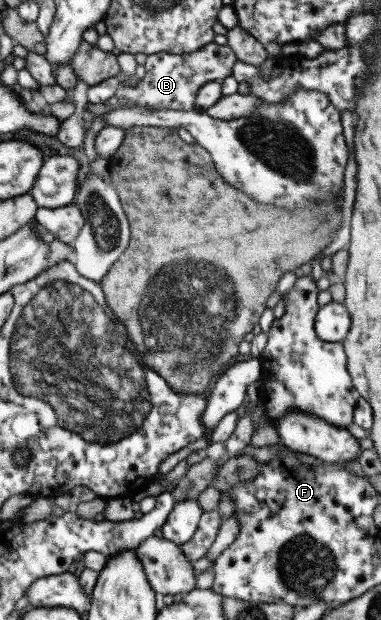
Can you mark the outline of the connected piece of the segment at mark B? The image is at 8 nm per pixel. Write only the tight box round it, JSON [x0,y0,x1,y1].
[115,42,237,110]

